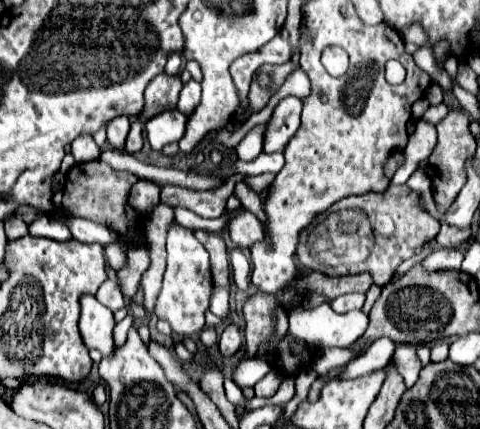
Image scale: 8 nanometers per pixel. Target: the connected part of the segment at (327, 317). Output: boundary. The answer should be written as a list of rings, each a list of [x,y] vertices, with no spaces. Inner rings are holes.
[[[321,305],[313,311],[307,311],[303,307],[295,307],[289,311],[289,335],[295,341],[303,341],[305,345],[311,345],[311,349],[323,349],[323,347],[349,347],[357,337],[365,333],[369,325],[369,317],[363,311],[349,311],[349,313],[335,313],[329,305]]]

